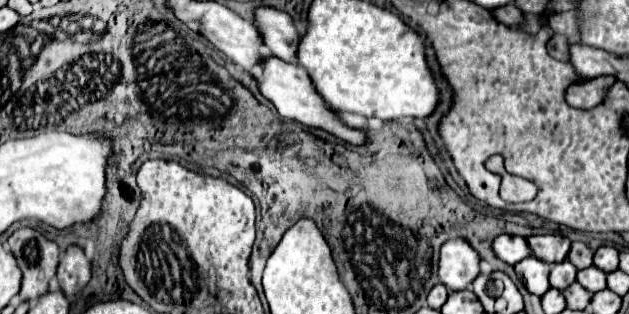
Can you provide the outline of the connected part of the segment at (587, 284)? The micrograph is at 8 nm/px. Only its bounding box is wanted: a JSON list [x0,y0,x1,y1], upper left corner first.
[577,266,607,294]

